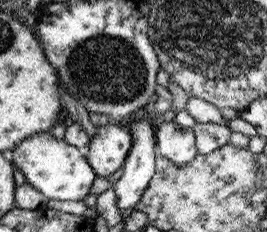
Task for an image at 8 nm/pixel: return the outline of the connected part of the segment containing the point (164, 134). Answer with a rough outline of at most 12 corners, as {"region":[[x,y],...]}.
{"region":[[164,122],[156,153],[179,167],[199,155],[191,128]]}

